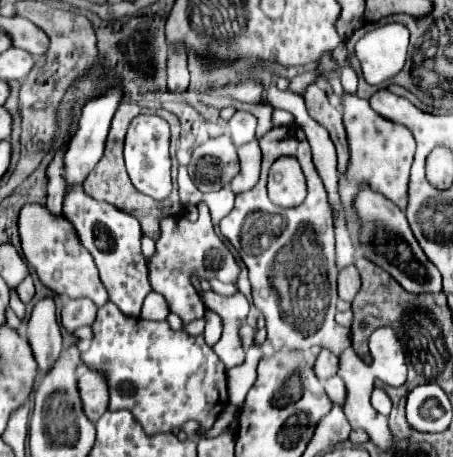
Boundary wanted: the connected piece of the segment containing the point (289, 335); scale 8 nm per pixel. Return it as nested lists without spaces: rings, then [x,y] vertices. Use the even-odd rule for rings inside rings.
[[[297,126],[271,128],[263,138],[259,138],[259,148],[263,154],[261,178],[255,188],[241,192],[235,198],[233,210],[221,220],[221,234],[239,252],[243,264],[249,270],[249,280],[253,288],[253,304],[261,310],[267,322],[267,340],[275,350],[309,350],[311,346],[321,346],[333,354],[341,354],[351,346],[351,330],[339,326],[335,318],[337,304],[337,274],[335,264],[335,234],[333,218],[327,202],[327,192],[311,160],[311,146],[305,132]],[[281,156],[293,156],[299,160],[305,178],[309,180],[309,192],[303,204],[293,208],[277,206],[267,196],[267,172],[271,164]],[[309,226],[315,236],[311,236],[311,248],[295,246],[295,234],[299,228]]]

